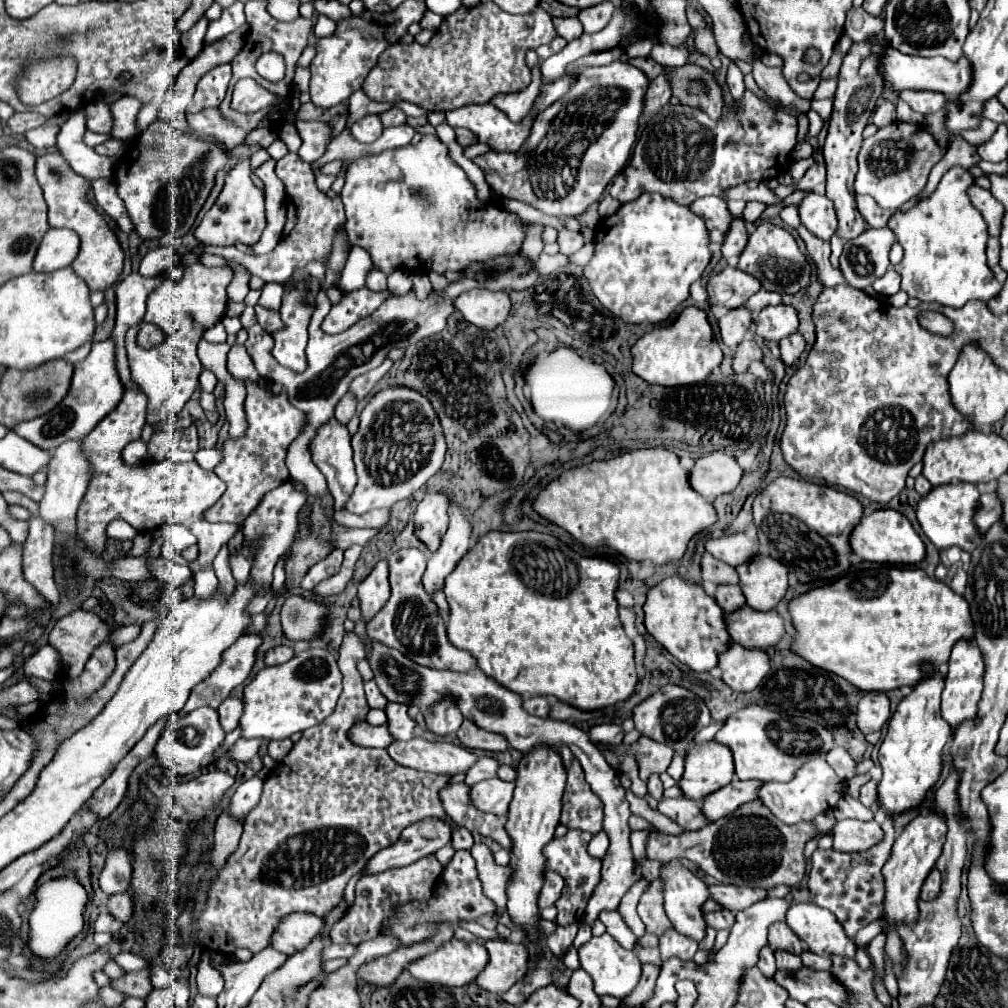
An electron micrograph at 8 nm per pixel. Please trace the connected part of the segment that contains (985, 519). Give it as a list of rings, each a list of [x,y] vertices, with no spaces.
[[[990,492],[990,494],[982,494],[980,498],[982,508],[976,514],[976,524],[982,532],[986,532],[990,528],[990,524],[994,524],[1000,516],[1002,516],[1002,500],[998,496],[998,492]]]

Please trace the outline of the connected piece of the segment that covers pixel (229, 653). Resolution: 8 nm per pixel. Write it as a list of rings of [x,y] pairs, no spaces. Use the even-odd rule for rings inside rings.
[[[256,632],[242,636],[238,644],[230,646],[230,650],[226,650],[226,656],[222,658],[222,664],[208,676],[206,682],[198,684],[198,688],[192,690],[192,694],[176,718],[183,718],[192,710],[203,706],[218,708],[220,702],[226,700],[230,692],[248,678],[254,666],[254,654],[258,646],[260,636]]]

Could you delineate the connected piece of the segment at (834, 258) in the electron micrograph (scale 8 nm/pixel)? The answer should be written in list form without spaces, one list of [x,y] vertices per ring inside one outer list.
[[[837,235],[830,239],[831,255],[830,262],[834,268],[839,268],[839,257],[843,252],[844,242]]]

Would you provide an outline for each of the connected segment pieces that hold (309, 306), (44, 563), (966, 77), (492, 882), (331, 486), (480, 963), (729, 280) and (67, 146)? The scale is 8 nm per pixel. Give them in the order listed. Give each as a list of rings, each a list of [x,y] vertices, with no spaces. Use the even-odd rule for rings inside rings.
[[[304,274],[304,278],[284,294],[280,306],[280,318],[284,326],[272,334],[272,356],[280,366],[286,366],[294,372],[302,372],[302,368],[306,368],[304,348],[308,340],[308,322],[316,310],[316,302],[306,302],[308,290],[304,282],[308,276],[310,274]]]
[[[4,492],[4,498],[8,504],[20,504],[34,512],[34,516],[30,520],[28,538],[22,544],[24,546],[22,572],[24,572],[24,578],[30,580],[30,584],[34,584],[34,588],[50,604],[58,604],[60,592],[54,582],[54,566],[52,566],[54,528],[50,528],[48,524],[42,524],[42,520],[38,520],[38,506],[34,500],[30,500],[18,492]]]
[[[886,48],[886,56],[882,58],[882,74],[892,84],[894,90],[906,90],[906,88],[918,88],[918,90],[934,90],[942,92],[946,98],[960,96],[968,92],[972,82],[972,64],[966,56],[962,56],[958,62],[950,62],[942,56],[934,58],[922,58],[922,56],[908,56],[894,48]]]
[[[474,844],[470,852],[472,852],[472,858],[476,860],[476,870],[482,882],[484,896],[490,898],[498,906],[498,910],[506,910],[506,884],[512,878],[512,872],[510,872],[512,868],[498,866],[486,844]]]
[[[330,418],[328,422],[320,424],[316,430],[316,436],[310,440],[310,454],[312,454],[312,462],[316,464],[316,468],[326,476],[328,490],[336,502],[336,510],[342,510],[342,504],[350,498],[350,492],[354,490],[354,484],[356,484],[348,428],[342,422],[338,422],[336,418]]]
[[[452,938],[438,952],[410,964],[410,974],[426,984],[466,986],[478,978],[488,964],[488,952],[480,942]]]
[[[726,266],[718,276],[708,280],[708,298],[714,306],[738,308],[758,290],[758,280],[746,272],[738,272],[736,266]]]
[[[74,110],[70,118],[62,124],[58,132],[58,148],[66,162],[72,166],[72,170],[88,180],[108,178],[112,176],[114,160],[110,156],[96,154],[90,146],[84,144],[84,132],[86,132],[86,118],[82,110]]]

